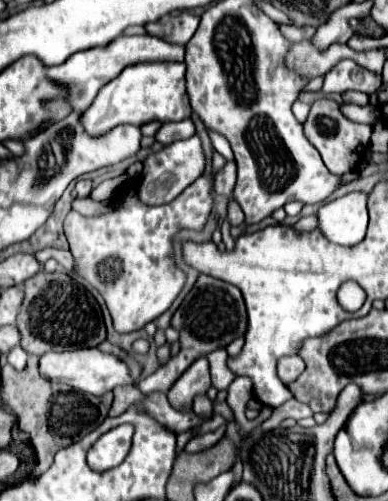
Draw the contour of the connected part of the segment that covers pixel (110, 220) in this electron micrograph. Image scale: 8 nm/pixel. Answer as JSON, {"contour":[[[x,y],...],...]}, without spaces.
{"contour":[[[216,152],[211,174],[193,181],[187,187],[187,193],[177,195],[169,207],[151,207],[141,203],[135,197],[137,179],[133,179],[117,193],[117,197],[123,199],[119,211],[81,219],[77,219],[77,211],[67,215],[65,235],[75,259],[75,273],[87,279],[101,293],[117,333],[143,329],[149,321],[167,311],[183,289],[185,273],[181,273],[173,263],[171,241],[183,227],[201,229],[205,225],[213,207],[213,175],[225,163],[224,157]]]}

